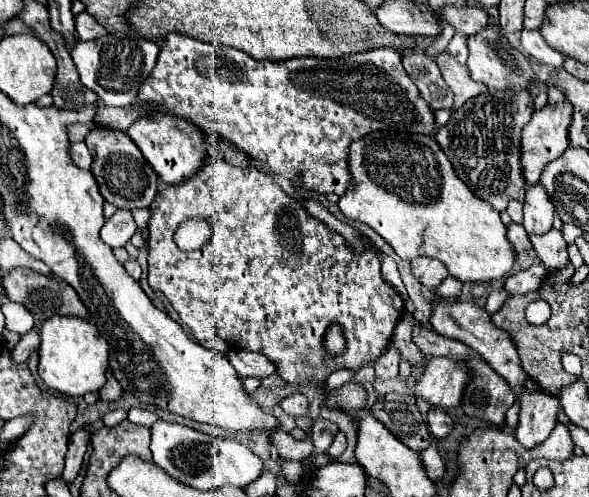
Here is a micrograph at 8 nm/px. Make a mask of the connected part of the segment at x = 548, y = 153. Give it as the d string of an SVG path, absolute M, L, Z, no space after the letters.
M558 102L556 106L546 106L540 112L532 116L532 120L522 130L520 140L520 166L524 174L524 182L528 186L538 184L538 178L544 170L544 166L552 160L556 160L566 148L568 148L568 126L570 126L572 108L566 102Z

